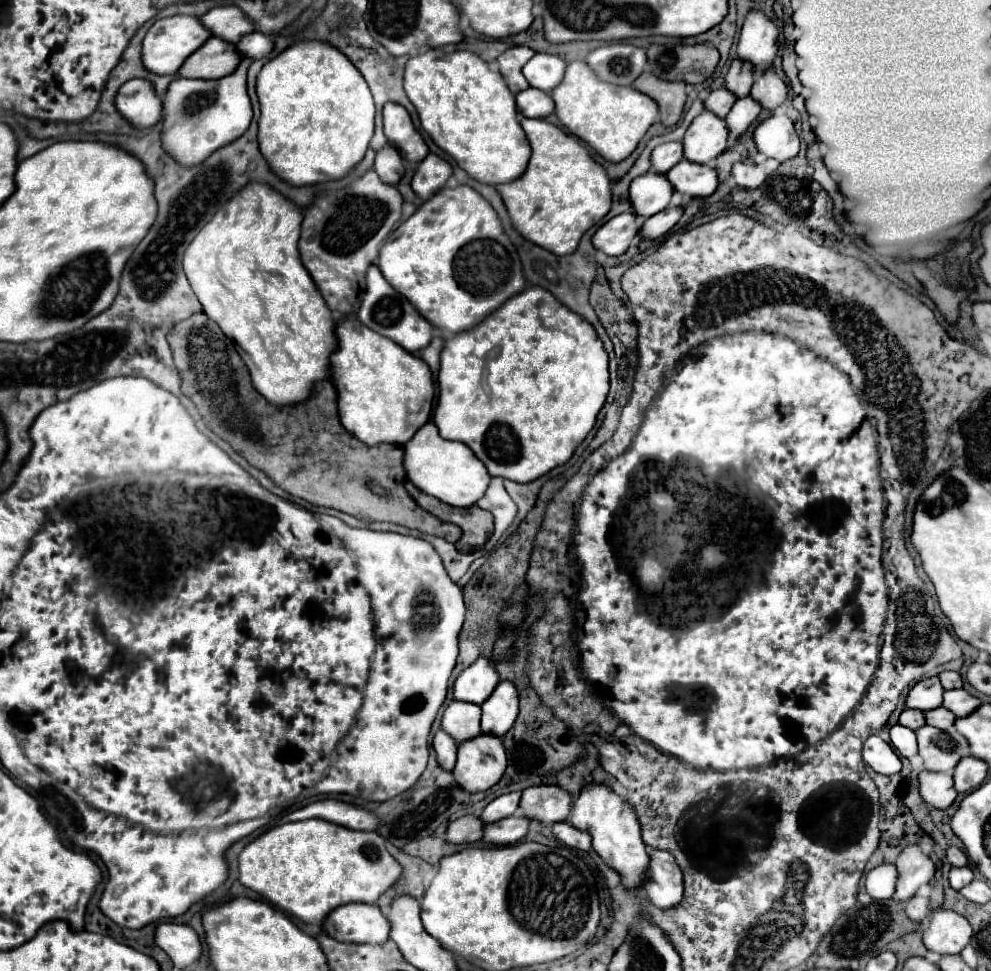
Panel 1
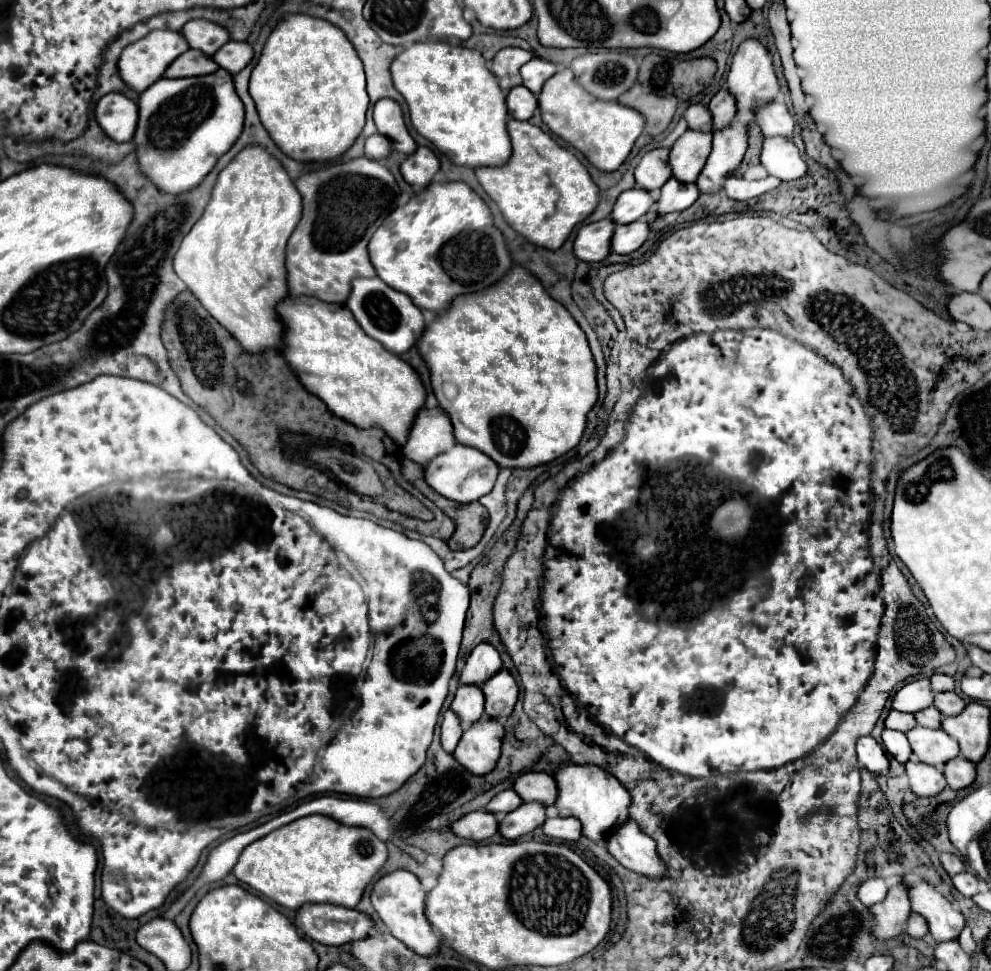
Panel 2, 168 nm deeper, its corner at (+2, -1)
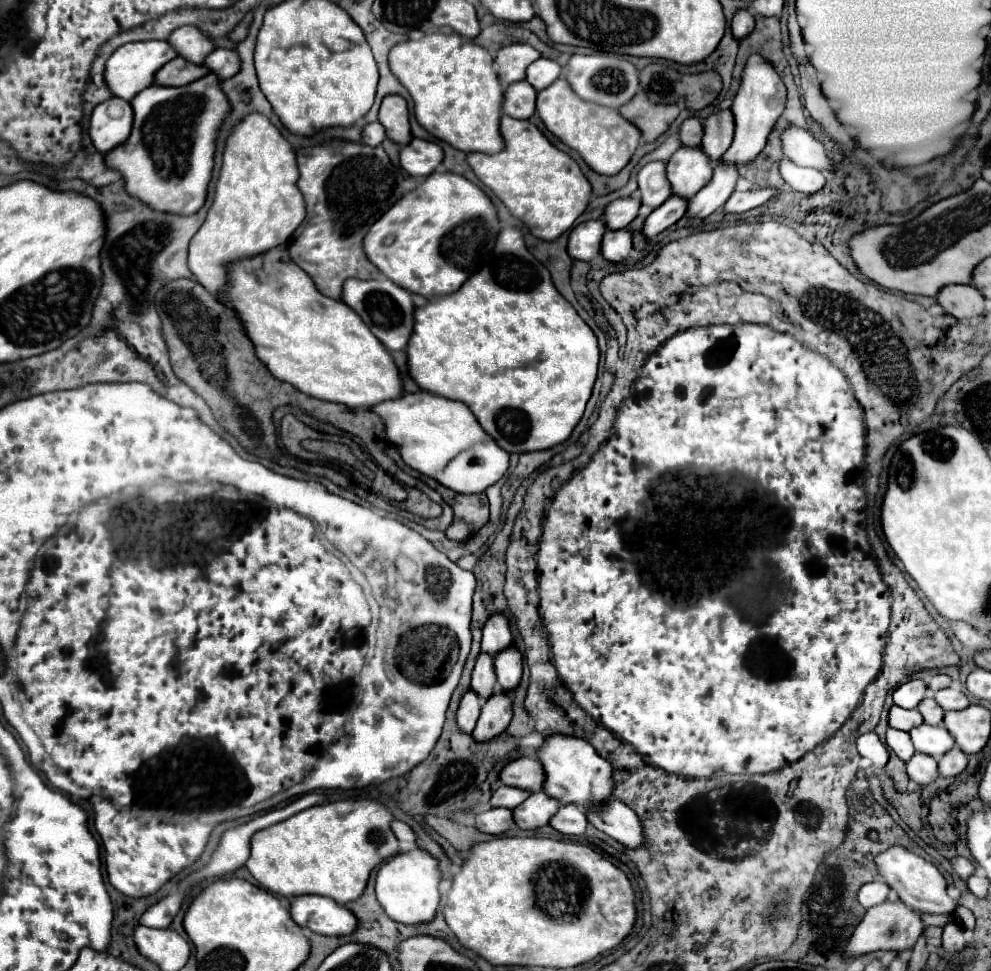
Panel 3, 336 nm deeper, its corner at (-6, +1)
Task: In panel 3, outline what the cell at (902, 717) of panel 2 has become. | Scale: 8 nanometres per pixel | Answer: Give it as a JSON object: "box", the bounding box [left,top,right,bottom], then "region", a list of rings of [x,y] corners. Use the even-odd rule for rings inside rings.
{"box":[890,705,922,731],"region":[[[894,705],[894,707],[890,709],[890,727],[894,727],[894,729],[910,731],[912,727],[916,727],[916,725],[920,725],[920,723],[922,723],[922,715],[920,715],[916,709],[906,711],[906,709],[898,707],[898,705]]]}

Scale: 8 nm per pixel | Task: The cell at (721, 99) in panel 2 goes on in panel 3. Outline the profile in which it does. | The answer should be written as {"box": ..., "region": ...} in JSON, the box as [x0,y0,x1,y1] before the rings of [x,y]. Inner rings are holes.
{"box":[702,109,734,161],"region":[[[722,109],[718,113],[712,113],[704,121],[704,137],[702,137],[702,149],[712,157],[712,161],[718,161],[732,143],[734,133],[734,117],[730,109]]]}

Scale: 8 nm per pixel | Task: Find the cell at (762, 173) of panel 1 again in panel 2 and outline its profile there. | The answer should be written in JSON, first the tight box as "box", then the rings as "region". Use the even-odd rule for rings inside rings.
{"box":[724,177,780,201],"region":[[[728,177],[724,183],[724,193],[734,201],[748,201],[754,197],[760,197],[772,189],[776,189],[780,181],[776,177],[766,177],[760,181],[746,181],[742,177]]]}

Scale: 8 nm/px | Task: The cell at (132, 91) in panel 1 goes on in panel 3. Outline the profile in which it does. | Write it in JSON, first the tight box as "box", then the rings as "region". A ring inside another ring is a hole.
{"box":[90,97,134,153],"region":[[[110,97],[108,101],[100,103],[90,117],[90,137],[96,145],[96,149],[102,153],[108,153],[114,147],[122,145],[130,137],[132,123],[134,123],[134,111],[132,111],[132,105],[128,101],[120,101],[120,97]]]}

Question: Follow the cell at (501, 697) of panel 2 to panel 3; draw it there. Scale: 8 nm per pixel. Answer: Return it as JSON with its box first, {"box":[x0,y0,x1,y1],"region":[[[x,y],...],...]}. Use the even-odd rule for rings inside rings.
{"box":[494,647,522,695],"region":[[[508,647],[494,657],[498,691],[512,695],[522,679],[522,655],[516,647]]]}

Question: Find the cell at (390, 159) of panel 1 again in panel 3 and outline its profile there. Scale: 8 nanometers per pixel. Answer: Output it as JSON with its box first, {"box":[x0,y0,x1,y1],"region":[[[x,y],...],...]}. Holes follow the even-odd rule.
{"box":[362,121,386,147],"region":[[[376,121],[376,123],[370,123],[370,125],[364,127],[362,137],[364,137],[364,143],[366,143],[366,145],[378,147],[378,145],[382,145],[382,141],[386,139],[386,129],[384,129],[382,123]]]}

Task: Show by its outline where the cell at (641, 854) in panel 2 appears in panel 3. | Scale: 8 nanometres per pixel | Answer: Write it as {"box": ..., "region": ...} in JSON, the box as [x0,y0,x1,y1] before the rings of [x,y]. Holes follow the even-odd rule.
{"box":[586,799,644,849],"region":[[[612,799],[604,807],[592,809],[592,813],[586,811],[586,815],[596,829],[604,831],[624,847],[638,849],[644,845],[644,827],[636,813],[622,801]]]}

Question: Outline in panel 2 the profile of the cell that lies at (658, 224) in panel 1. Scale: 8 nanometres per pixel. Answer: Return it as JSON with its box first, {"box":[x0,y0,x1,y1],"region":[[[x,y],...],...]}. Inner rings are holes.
{"box":[612,221,650,255],"region":[[[644,221],[628,223],[628,225],[616,225],[612,235],[612,253],[628,255],[636,251],[650,235],[650,227]]]}

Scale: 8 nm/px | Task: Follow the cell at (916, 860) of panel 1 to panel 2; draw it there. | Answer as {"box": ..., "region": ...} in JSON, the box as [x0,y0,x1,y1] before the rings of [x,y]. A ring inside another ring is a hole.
{"box":[870,883,910,941],"region":[[[896,883],[890,887],[886,899],[870,907],[872,911],[872,937],[886,941],[896,939],[906,931],[906,921],[910,917],[910,901],[906,887]]]}

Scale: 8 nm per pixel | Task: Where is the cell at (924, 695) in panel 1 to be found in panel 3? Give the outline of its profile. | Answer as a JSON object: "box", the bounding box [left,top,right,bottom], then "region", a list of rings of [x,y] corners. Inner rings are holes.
{"box":[892,679,928,709],"region":[[[914,679],[914,681],[900,685],[892,697],[894,697],[894,703],[902,709],[916,709],[920,705],[920,701],[926,697],[926,693],[928,693],[926,681]]]}

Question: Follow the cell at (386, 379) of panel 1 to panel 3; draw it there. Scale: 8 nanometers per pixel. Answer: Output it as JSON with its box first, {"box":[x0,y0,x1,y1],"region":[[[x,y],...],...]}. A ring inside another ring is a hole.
{"box":[224,245,404,409],"region":[[[284,245],[248,261],[234,263],[230,267],[230,283],[224,299],[240,321],[244,321],[244,329],[248,329],[248,337],[252,337],[252,343],[256,345],[260,361],[268,363],[268,369],[276,379],[290,383],[298,391],[322,401],[346,405],[348,409],[370,409],[372,405],[394,401],[404,393],[402,375],[388,349],[372,337],[370,329],[356,317],[358,313],[346,303],[324,297],[310,277],[296,263],[290,263]]]}

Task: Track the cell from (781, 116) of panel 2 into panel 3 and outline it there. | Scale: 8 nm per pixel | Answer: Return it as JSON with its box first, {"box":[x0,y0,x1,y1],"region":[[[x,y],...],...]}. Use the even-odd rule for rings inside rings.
{"box":[780,125,832,171],"region":[[[790,125],[780,133],[782,151],[790,161],[796,161],[796,165],[814,167],[820,171],[830,171],[832,161],[826,157],[824,145],[816,141],[806,129]]]}

